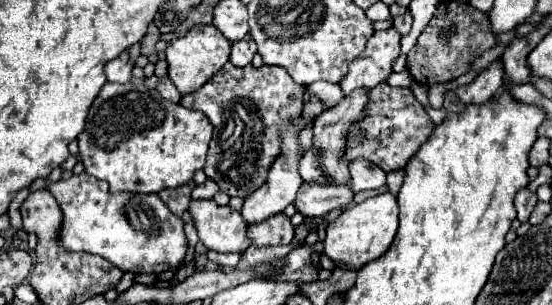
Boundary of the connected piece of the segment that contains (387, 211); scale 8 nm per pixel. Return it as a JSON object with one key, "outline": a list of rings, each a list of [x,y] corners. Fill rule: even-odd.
{"outline":[[[383,193],[377,197],[365,199],[359,205],[343,209],[341,217],[327,227],[325,253],[339,269],[351,269],[351,271],[361,269],[369,261],[381,257],[391,247],[393,237],[399,227],[397,215],[399,215],[399,205],[397,205],[395,195],[391,193]]]}

